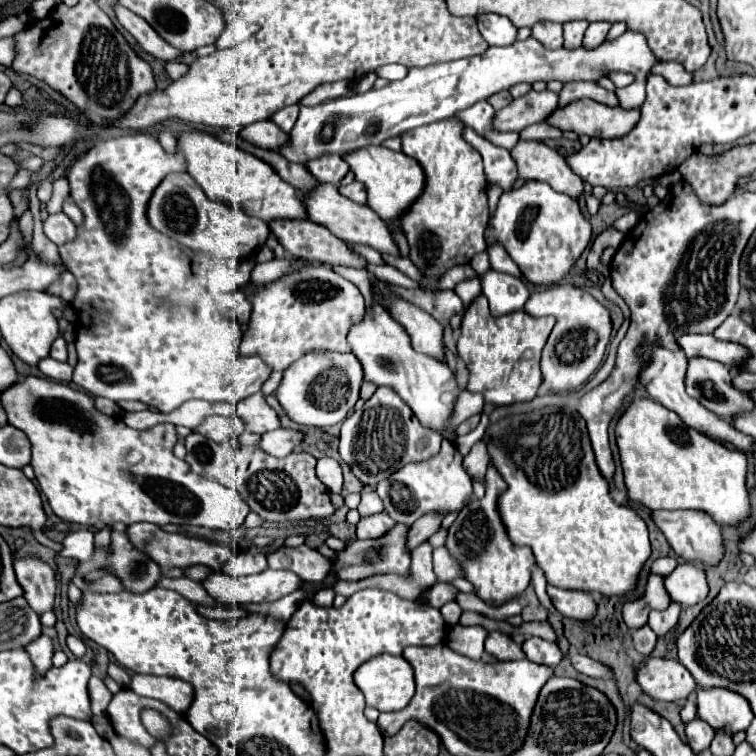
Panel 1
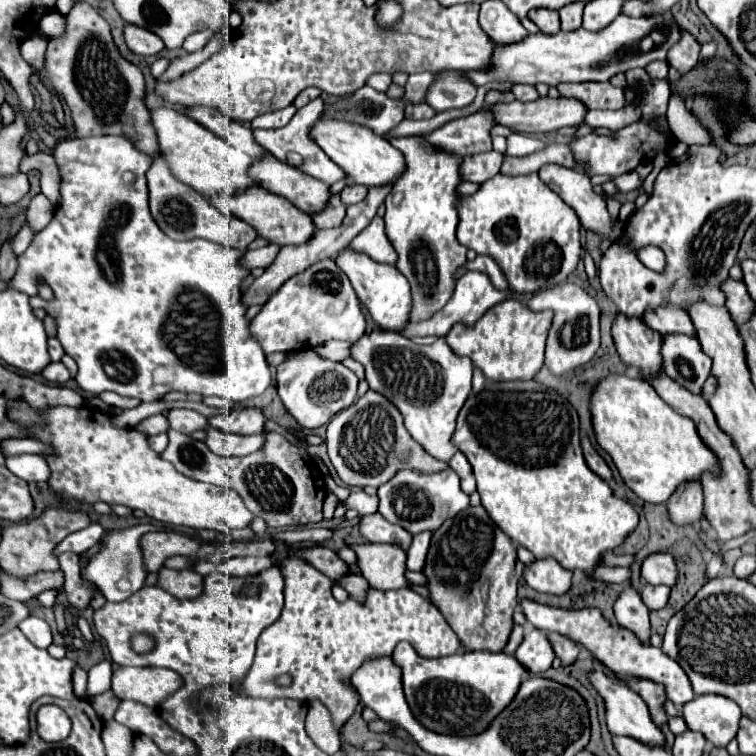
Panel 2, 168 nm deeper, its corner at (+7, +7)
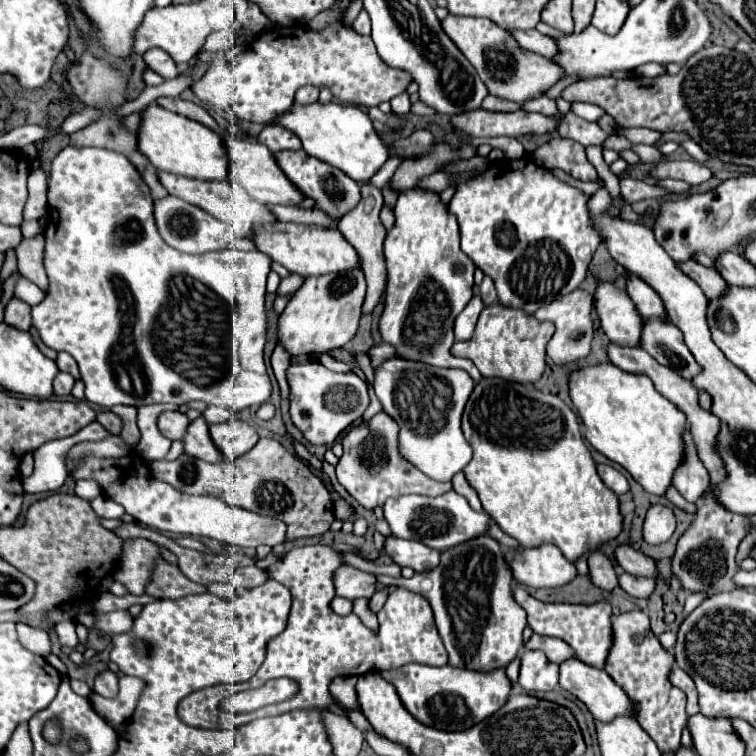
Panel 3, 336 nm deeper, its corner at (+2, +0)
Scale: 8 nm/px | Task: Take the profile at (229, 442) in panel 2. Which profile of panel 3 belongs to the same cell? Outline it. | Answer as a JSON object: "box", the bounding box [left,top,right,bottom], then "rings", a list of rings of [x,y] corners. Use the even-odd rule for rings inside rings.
{"box":[181,418,221,462],"rings":[[[205,418],[193,420],[189,424],[185,436],[181,438],[181,442],[183,442],[183,452],[189,456],[195,456],[195,458],[205,460],[205,462],[219,462],[221,460],[221,454],[217,452],[215,444],[209,436]]]}

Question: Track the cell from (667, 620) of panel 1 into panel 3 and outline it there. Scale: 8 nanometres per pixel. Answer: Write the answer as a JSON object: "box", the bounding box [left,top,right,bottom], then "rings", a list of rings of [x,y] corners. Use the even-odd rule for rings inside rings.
{"box":[617,568,655,598],"rings":[[[617,568],[617,576],[619,576],[619,586],[635,598],[649,598],[649,594],[655,588],[655,582],[651,578],[645,576],[633,576],[627,572],[621,572],[621,568]]]}

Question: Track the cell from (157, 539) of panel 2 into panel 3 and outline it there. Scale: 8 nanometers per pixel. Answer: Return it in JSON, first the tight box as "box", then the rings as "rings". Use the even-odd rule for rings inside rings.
{"box":[113,538,159,594],"rings":[[[145,538],[123,540],[123,558],[113,574],[117,582],[121,582],[129,594],[143,594],[143,588],[153,570],[153,562],[159,556],[159,546]]]}

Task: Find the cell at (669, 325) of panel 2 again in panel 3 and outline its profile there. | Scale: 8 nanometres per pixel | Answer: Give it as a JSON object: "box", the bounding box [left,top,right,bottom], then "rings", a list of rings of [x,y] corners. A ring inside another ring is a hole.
{"box":[625,274,665,318],"rings":[[[629,274],[629,280],[625,282],[625,292],[629,294],[629,298],[633,300],[635,308],[639,310],[639,314],[643,318],[649,318],[649,316],[661,316],[661,318],[665,318],[665,308],[663,308],[661,298],[639,276]]]}

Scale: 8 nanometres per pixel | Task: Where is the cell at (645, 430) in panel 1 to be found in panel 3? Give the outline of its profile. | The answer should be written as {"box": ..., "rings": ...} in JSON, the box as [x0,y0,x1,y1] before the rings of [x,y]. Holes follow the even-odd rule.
{"box":[569,364,687,496],"rings":[[[613,364],[583,366],[569,374],[569,396],[585,426],[587,442],[623,466],[647,492],[663,496],[675,468],[683,460],[681,432],[687,426],[685,414],[661,396],[653,382],[641,374],[621,372]]]}

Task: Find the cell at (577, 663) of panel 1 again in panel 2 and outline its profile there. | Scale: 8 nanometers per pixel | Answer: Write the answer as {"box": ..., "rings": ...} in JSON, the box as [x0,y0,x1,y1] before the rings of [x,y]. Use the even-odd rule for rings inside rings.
{"box":[548,633,580,665],"rings":[[[548,633],[548,639],[550,639],[552,647],[554,647],[554,653],[562,659],[564,665],[572,665],[578,659],[580,647],[574,641],[570,641],[570,639],[562,637],[562,635],[556,635],[556,633]]]}

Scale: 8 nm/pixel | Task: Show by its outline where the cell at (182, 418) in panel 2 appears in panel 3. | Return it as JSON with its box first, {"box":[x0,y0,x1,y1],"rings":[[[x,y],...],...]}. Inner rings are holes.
{"box":[157,412,189,440],"rings":[[[161,412],[157,416],[157,428],[169,440],[181,440],[187,426],[189,418],[183,412]]]}

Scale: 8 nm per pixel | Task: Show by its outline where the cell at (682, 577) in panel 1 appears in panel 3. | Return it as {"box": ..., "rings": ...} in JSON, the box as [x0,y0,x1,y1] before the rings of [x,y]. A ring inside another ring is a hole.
{"box":[615,544,657,578],"rings":[[[631,544],[617,546],[615,548],[615,560],[625,572],[629,572],[633,576],[649,576],[649,578],[653,578],[657,574],[655,560],[645,556],[643,552],[635,550]]]}

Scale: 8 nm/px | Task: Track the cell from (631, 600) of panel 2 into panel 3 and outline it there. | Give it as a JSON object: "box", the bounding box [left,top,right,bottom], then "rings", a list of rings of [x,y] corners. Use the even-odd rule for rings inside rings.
{"box":[605,612,687,752],"rings":[[[625,612],[613,620],[613,648],[605,664],[605,672],[623,688],[633,702],[635,720],[655,740],[661,752],[677,752],[681,732],[687,728],[685,694],[669,682],[675,656],[671,656],[649,628],[645,612]]]}

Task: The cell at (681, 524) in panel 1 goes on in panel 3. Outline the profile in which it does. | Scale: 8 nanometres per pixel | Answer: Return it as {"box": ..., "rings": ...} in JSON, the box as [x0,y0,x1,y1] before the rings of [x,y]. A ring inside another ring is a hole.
{"box":[673,428,709,502],"rings":[[[689,428],[685,430],[685,454],[687,458],[681,460],[681,470],[673,474],[673,486],[683,494],[685,500],[697,502],[709,486],[709,472],[697,456],[697,448],[693,444]]]}

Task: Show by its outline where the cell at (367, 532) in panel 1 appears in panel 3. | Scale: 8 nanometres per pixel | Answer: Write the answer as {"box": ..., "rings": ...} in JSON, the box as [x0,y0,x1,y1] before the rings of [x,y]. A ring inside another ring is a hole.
{"box":[385,536,441,572],"rings":[[[395,536],[387,538],[385,554],[391,556],[391,560],[395,564],[399,564],[401,568],[409,566],[415,572],[427,572],[427,570],[435,568],[441,558],[441,552],[437,552],[425,544],[419,544],[413,540],[401,540]]]}

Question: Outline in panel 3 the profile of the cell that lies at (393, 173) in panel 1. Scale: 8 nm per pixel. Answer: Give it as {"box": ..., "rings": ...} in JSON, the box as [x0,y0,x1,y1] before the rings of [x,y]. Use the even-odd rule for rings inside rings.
{"box":[273,102,389,182],"rings":[[[293,102],[291,110],[287,110],[285,114],[279,114],[273,120],[273,124],[279,124],[279,126],[291,130],[293,134],[297,134],[297,138],[303,144],[303,150],[309,156],[319,158],[319,160],[343,170],[355,182],[369,180],[389,158],[389,150],[383,144],[383,140],[377,136],[369,116],[353,104],[313,102],[313,104],[301,106],[301,104]]]}

